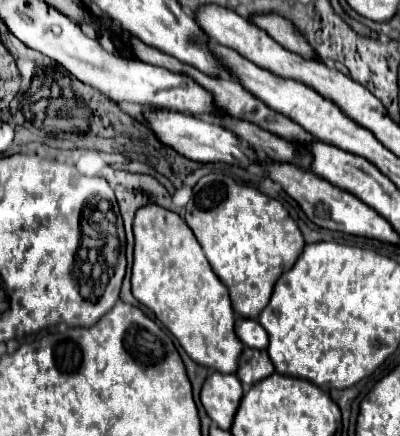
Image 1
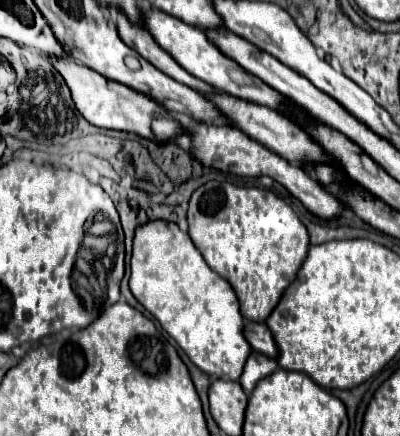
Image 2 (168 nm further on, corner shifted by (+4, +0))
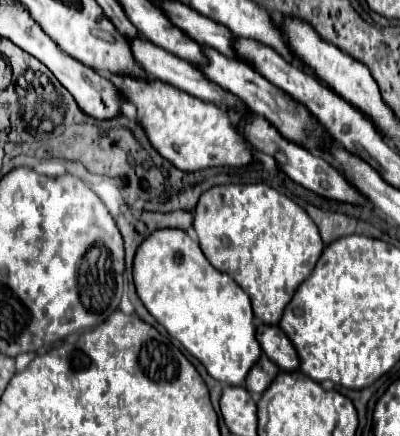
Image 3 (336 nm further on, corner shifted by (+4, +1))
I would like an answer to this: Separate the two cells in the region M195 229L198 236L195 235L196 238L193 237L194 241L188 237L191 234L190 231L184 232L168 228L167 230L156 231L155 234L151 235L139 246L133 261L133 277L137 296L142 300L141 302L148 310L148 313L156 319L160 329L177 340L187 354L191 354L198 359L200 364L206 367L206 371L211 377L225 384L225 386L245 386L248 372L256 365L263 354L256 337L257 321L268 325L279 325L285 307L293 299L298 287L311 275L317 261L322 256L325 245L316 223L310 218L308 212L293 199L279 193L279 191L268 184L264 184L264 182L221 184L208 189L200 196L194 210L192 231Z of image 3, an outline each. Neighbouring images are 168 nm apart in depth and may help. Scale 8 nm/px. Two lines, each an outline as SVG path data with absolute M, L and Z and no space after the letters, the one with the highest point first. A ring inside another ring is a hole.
M264 182L221 184L208 189L200 196L194 210L192 231L195 229L198 233L195 237L208 262L218 271L230 275L250 297L256 321L268 325L279 325L285 307L311 275L325 248L318 227L308 212Z
M173 228L158 230L139 246L133 261L137 296L148 313L156 319L160 329L177 340L187 354L198 359L211 377L225 386L245 386L248 372L263 354L256 337L257 321L250 297L230 275L218 271L208 262L198 239L193 237L192 241L188 237L190 234L190 231Z

